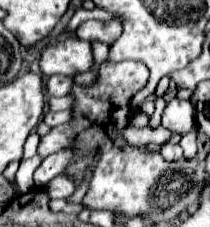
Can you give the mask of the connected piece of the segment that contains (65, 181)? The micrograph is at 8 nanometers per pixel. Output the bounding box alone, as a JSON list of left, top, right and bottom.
[45,175,77,199]

